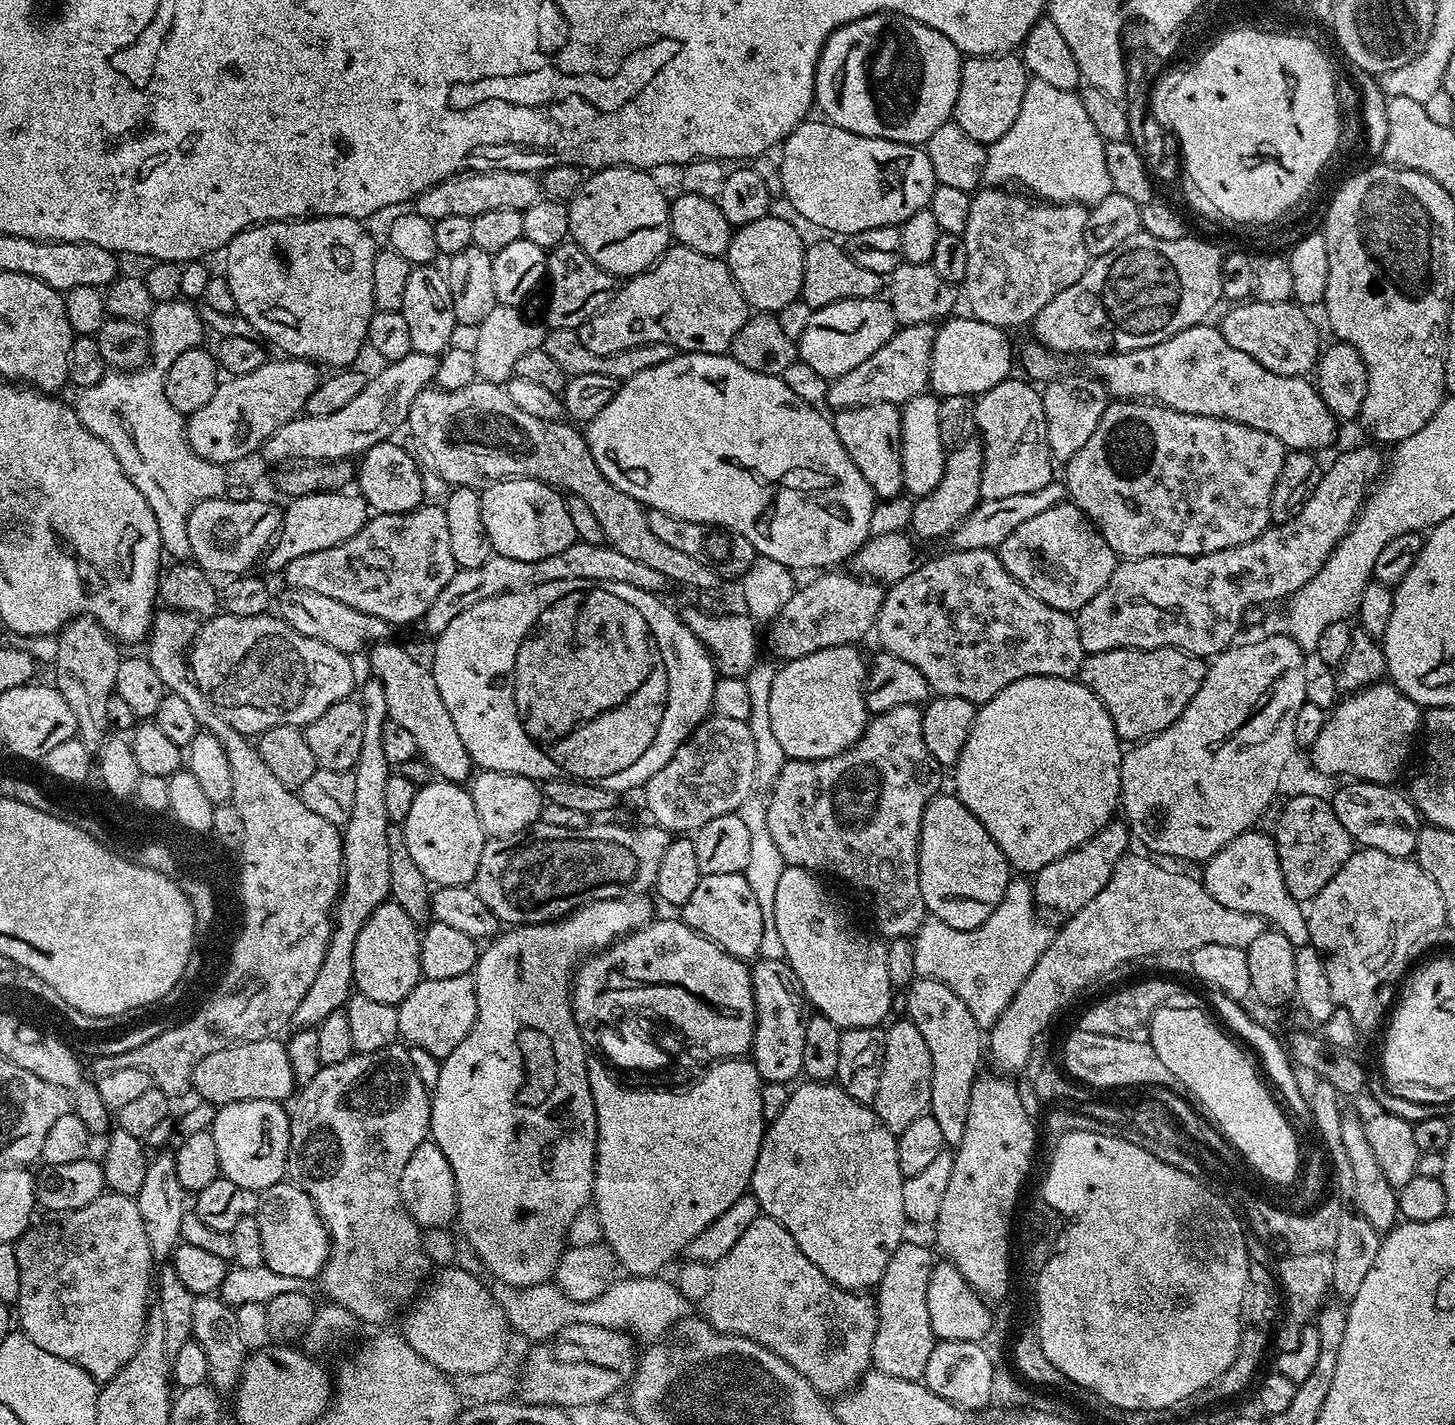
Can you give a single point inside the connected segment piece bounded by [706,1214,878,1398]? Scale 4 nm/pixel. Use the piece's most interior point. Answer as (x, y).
(765, 1289)

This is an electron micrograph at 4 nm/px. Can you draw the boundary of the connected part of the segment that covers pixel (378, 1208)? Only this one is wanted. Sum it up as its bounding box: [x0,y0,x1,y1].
[286,1042,432,1325]

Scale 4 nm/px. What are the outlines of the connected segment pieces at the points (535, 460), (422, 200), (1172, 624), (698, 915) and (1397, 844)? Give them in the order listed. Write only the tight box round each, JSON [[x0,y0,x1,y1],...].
[[406,382,722,588],[414,168,542,221],[1076,447,1386,658],[682,872,762,962],[1330,780,1422,857]]

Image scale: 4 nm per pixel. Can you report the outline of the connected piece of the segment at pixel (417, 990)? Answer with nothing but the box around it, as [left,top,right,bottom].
[398,975,477,1058]

